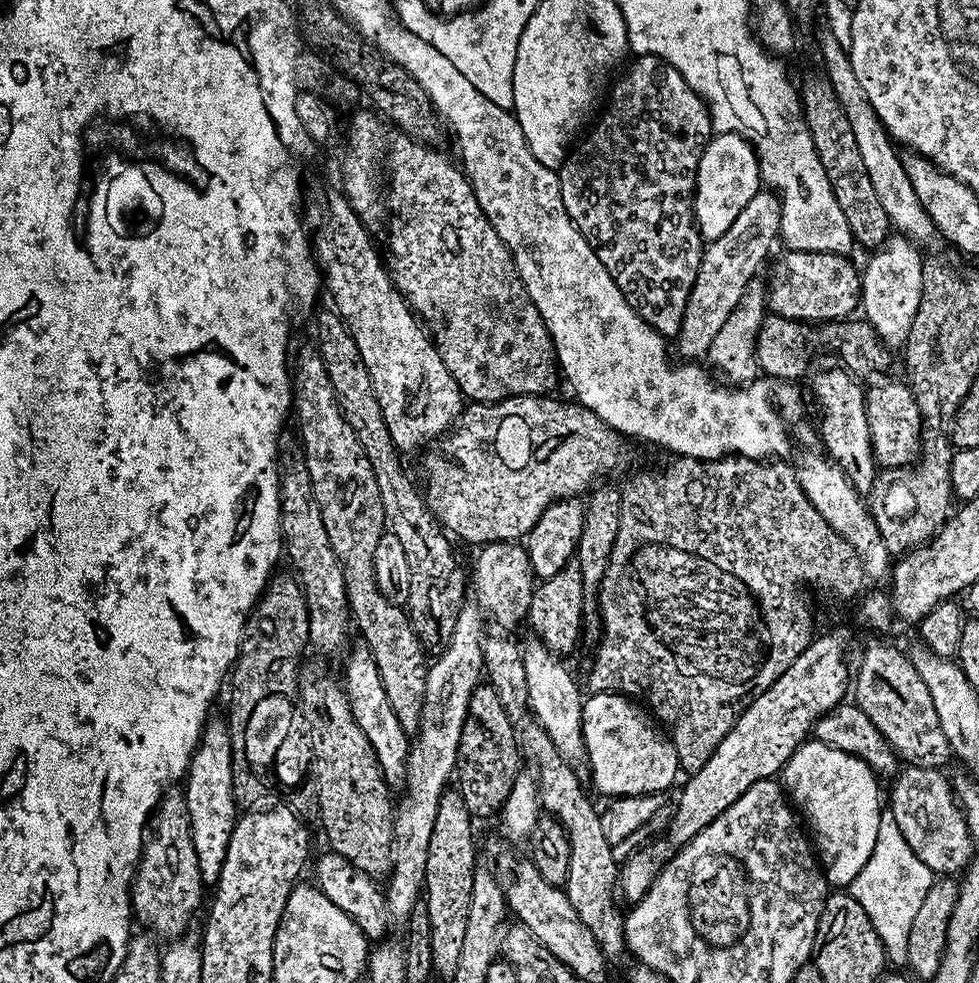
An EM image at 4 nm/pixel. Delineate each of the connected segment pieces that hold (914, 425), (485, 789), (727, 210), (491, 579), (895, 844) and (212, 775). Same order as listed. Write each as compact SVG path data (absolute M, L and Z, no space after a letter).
M896 380L867 385L866 403L868 425L872 431L872 454L876 457L877 465L884 469L900 468L911 460L913 463L921 453L922 417L918 402L912 397L911 387Z
M481 682L470 694L466 722L456 755L455 775L460 776L458 789L472 818L495 817L503 808L518 774L522 770L522 749L518 743L518 728L506 716L505 707L494 688Z
M736 132L717 133L712 138L694 175L693 217L701 235L708 240L721 237L762 188L759 153L747 137Z
M501 542L499 544L485 544L476 556L476 566L470 570L470 588L476 591L476 600L484 612L489 612L504 628L512 628L519 620L523 621L528 615L528 607L532 598L534 575L531 562L528 560L527 547L516 542Z
M881 811L874 854L870 854L870 862L858 870L858 878L854 878L850 885L850 895L856 899L858 906L862 906L862 910L866 910L882 942L885 957L891 963L893 960L902 966L908 964L910 930L933 879L930 866L926 866L926 862L922 862L922 858L910 850L906 838L902 838L902 830L898 830L898 822L894 822L891 811Z
M209 719L182 784L182 795L190 818L190 831L194 838L194 854L198 854L198 870L205 885L208 886L215 886L219 882L231 832L238 819L231 760L231 742L227 723L223 719Z

